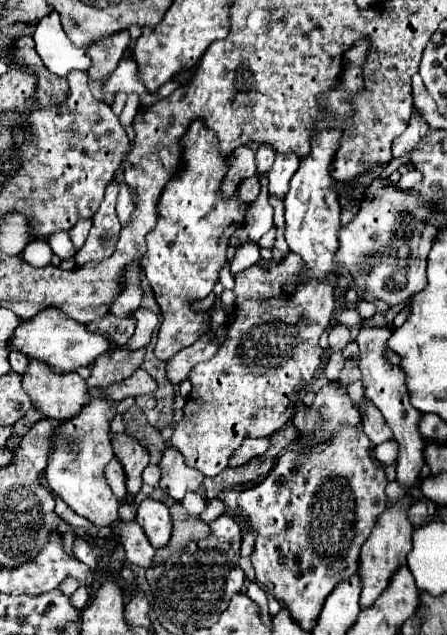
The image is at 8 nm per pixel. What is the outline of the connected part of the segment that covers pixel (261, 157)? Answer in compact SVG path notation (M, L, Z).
M258 144L256 150L256 162L258 162L258 176L262 176L264 172L268 172L274 164L274 156L276 150L272 148L272 144Z

